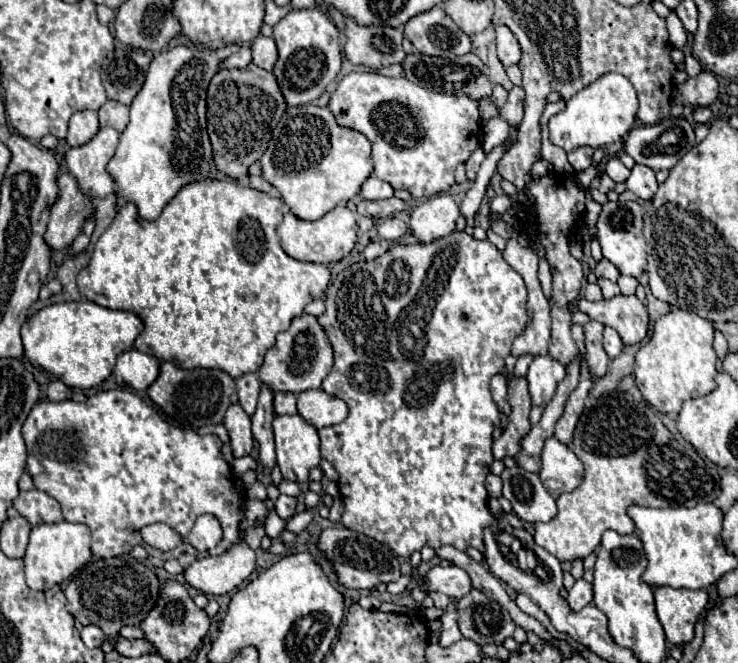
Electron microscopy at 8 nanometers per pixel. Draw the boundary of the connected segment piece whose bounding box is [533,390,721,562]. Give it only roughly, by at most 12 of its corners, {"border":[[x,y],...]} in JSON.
{"border":[[647,404],[585,408],[579,488],[535,524],[561,562],[589,556],[631,504],[713,502],[719,472]]}

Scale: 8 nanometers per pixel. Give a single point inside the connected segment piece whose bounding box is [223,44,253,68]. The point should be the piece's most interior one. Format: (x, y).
(243, 58)

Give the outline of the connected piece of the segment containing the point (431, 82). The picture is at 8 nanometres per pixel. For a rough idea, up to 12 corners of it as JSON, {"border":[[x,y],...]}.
{"border":[[409,54],[405,78],[443,94],[491,96],[489,68],[473,54]]}

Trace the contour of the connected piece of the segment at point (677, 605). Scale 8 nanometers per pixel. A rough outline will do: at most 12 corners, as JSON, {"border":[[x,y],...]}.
{"border":[[671,586],[653,592],[667,640],[691,642],[707,592]]}

